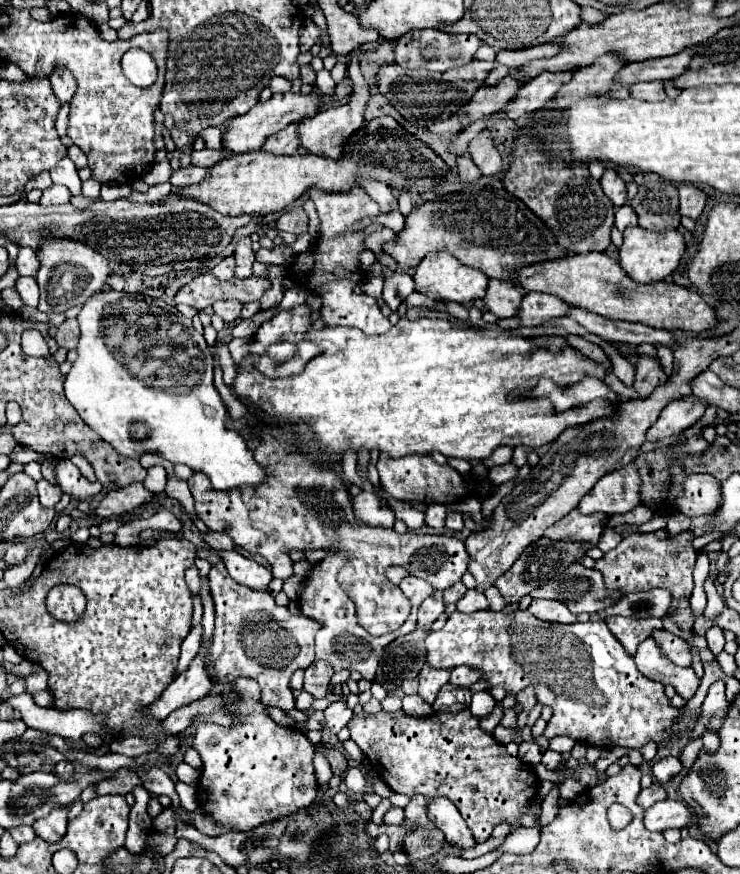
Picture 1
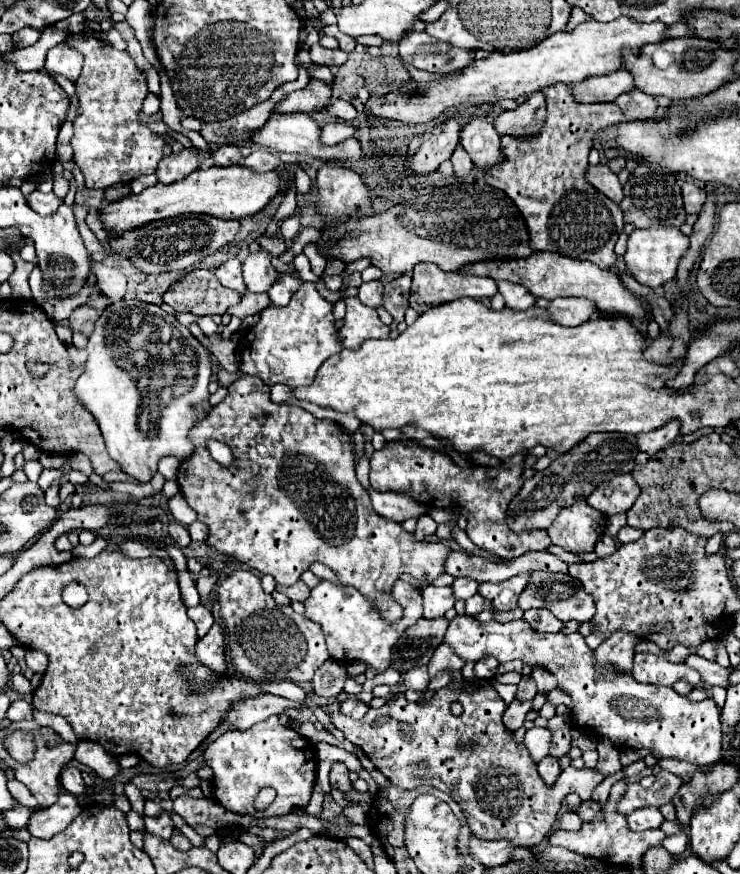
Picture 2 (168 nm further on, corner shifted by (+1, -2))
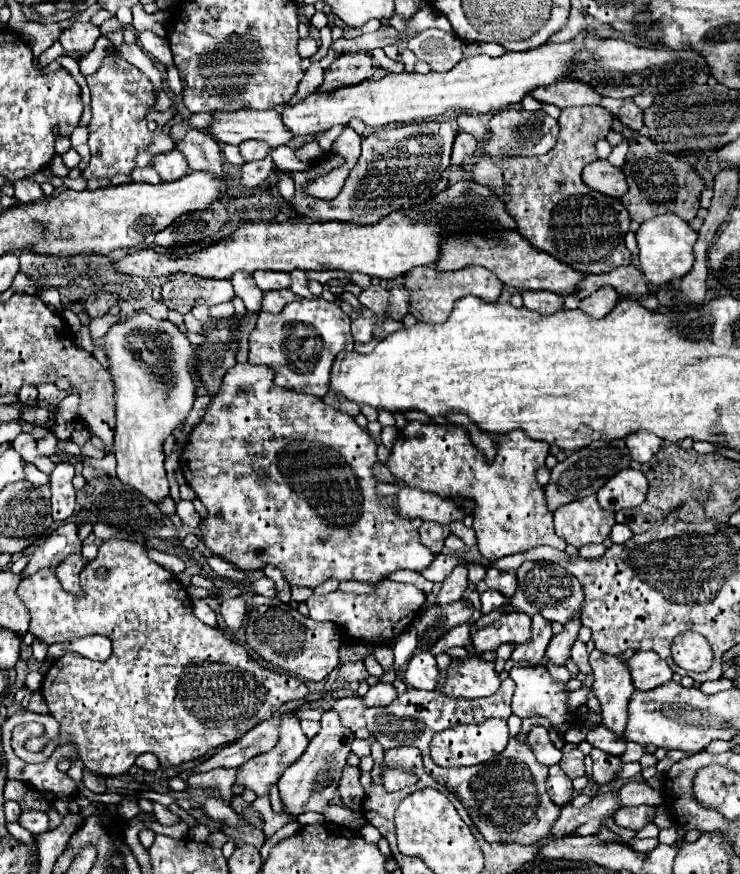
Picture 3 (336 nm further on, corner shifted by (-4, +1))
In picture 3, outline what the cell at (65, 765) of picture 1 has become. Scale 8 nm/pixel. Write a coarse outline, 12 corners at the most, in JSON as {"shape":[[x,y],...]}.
{"shape":[[83,770],[83,782],[91,792],[107,792],[105,778]]}

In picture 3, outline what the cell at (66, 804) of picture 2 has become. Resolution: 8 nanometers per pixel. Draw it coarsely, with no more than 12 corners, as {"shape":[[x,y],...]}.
{"shape":[[23,810],[19,824],[33,836],[49,830],[49,816],[41,810]]}

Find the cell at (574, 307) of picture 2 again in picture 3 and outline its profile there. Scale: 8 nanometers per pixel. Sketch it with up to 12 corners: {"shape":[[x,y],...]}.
{"shape":[[601,286],[581,300],[581,310],[593,318],[609,314],[619,302],[613,286]]}

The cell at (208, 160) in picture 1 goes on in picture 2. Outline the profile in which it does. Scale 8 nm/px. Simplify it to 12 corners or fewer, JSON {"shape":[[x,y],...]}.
{"shape":[[220,145],[212,151],[214,165],[242,161],[238,145]]}

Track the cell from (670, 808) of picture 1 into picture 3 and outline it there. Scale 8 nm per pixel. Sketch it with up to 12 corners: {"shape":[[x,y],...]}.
{"shape":[[651,806],[621,808],[613,820],[621,828],[641,830]]}

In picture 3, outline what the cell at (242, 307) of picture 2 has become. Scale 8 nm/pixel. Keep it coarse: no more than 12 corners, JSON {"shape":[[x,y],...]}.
{"shape":[[291,290],[265,292],[263,310],[277,314],[299,296]]}

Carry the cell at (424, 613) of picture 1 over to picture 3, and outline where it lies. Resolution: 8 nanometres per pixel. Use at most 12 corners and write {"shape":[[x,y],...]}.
{"shape":[[459,564],[439,590],[439,604],[463,598],[467,564]]}

